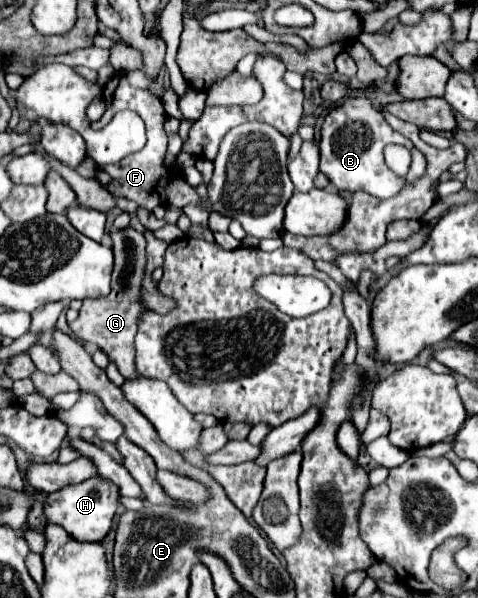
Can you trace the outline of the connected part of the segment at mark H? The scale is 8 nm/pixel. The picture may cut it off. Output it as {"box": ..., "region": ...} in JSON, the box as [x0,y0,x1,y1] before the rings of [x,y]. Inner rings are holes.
{"box":[43,476,119,542],"region":[[[95,476],[75,486],[65,486],[55,494],[47,494],[43,514],[49,524],[61,526],[77,542],[101,542],[111,530],[111,522],[119,504],[119,490],[113,482]]]}

